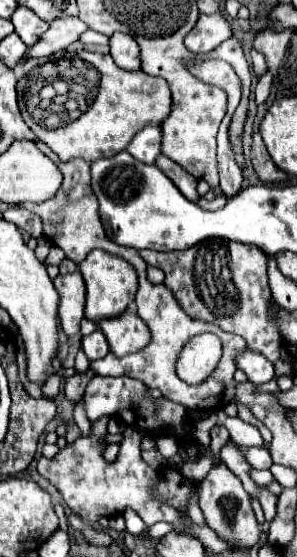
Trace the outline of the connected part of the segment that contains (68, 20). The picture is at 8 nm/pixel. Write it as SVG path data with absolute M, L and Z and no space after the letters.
M65 16L65 18L55 18L49 22L49 30L41 36L41 40L37 44L33 44L23 62L29 58L41 58L41 56L51 56L57 50L67 48L71 42L75 42L79 38L79 34L83 34L87 30L85 22L81 22L77 16Z

